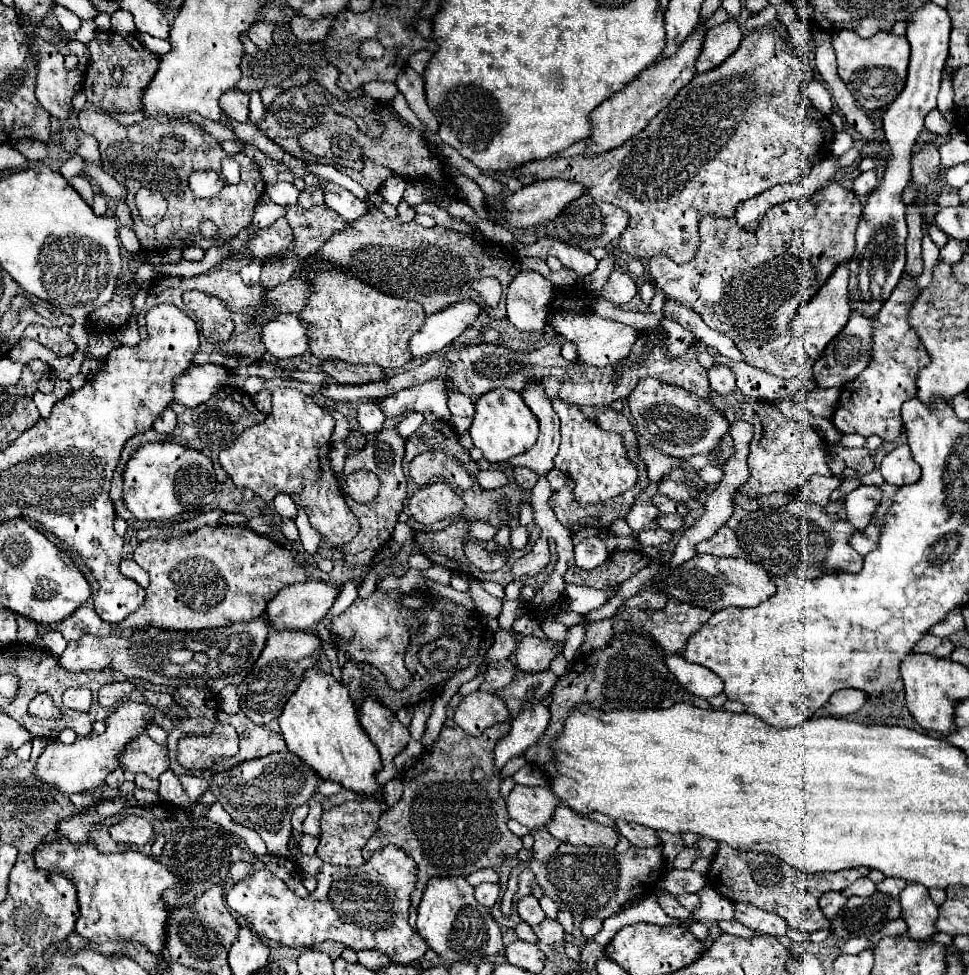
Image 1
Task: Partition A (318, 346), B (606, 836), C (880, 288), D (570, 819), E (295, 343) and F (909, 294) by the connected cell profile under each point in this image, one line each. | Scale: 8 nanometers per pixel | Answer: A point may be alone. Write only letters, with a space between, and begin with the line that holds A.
A
B D
C
E
F

